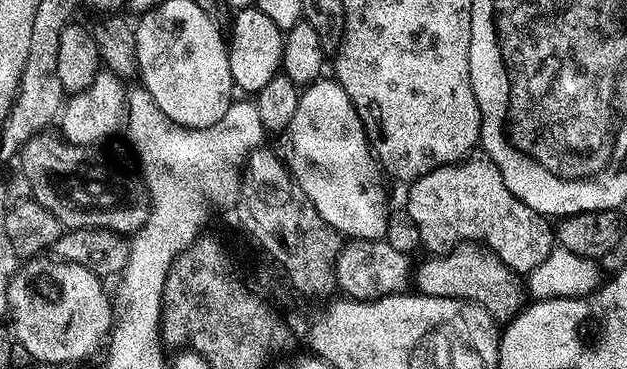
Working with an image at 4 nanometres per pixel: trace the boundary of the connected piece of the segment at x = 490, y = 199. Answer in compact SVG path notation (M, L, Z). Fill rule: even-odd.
M473 156L455 165L443 165L411 182L407 186L406 212L410 219L414 219L414 223L418 223L420 240L423 248L428 248L429 254L443 255L461 243L483 243L492 252L497 253L502 263L509 265L513 273L528 275L532 269L546 260L554 248L553 226L548 226L551 225L549 218L526 207L522 199L513 195L510 187L506 187L496 164L488 160L487 156L479 156Z

